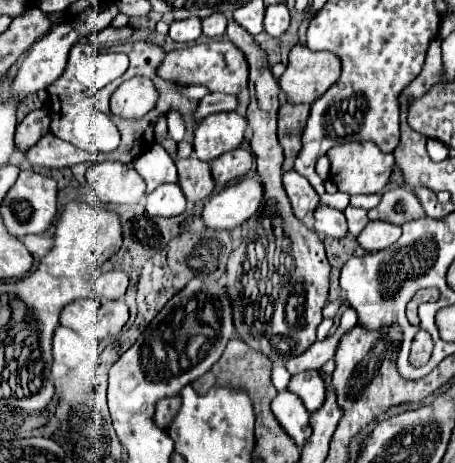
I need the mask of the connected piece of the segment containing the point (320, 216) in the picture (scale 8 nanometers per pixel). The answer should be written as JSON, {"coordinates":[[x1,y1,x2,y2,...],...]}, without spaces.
{"coordinates":[[318,206,314,212,316,218,316,232,332,238,344,238,348,234,346,226,346,216,340,210,328,208,328,206]]}

